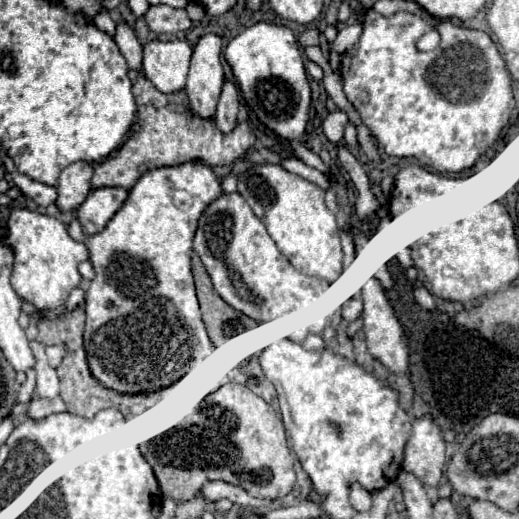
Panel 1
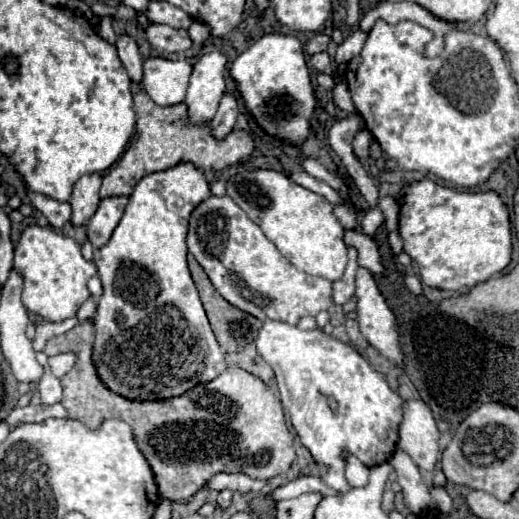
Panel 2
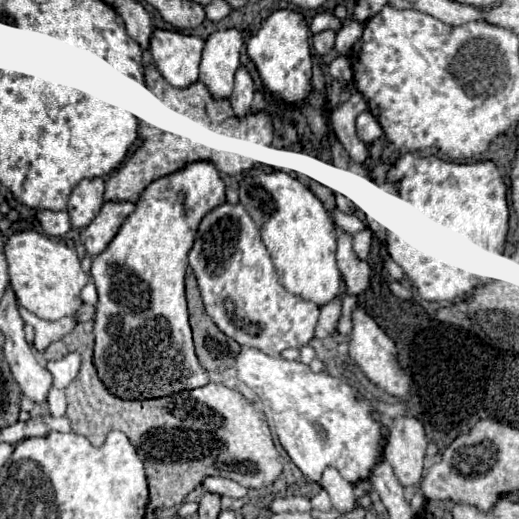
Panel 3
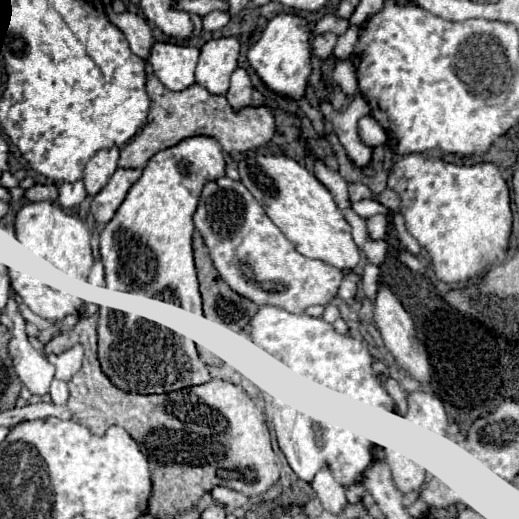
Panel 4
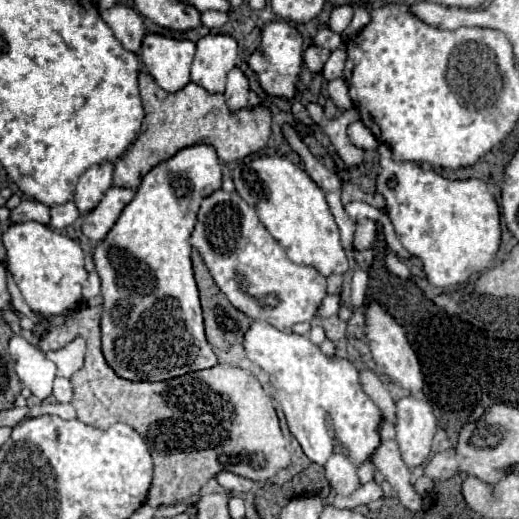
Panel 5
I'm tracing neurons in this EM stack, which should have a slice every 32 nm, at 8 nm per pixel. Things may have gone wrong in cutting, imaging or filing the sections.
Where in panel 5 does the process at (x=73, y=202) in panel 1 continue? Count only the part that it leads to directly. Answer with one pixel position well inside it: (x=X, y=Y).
(x=96, y=181)

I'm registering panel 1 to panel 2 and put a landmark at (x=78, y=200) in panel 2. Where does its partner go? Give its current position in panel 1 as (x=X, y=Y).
(x=67, y=184)

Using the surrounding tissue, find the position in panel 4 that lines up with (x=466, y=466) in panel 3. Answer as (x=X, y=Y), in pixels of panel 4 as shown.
(x=490, y=440)

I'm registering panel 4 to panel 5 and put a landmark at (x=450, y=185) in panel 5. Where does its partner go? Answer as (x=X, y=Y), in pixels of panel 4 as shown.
(x=460, y=169)

